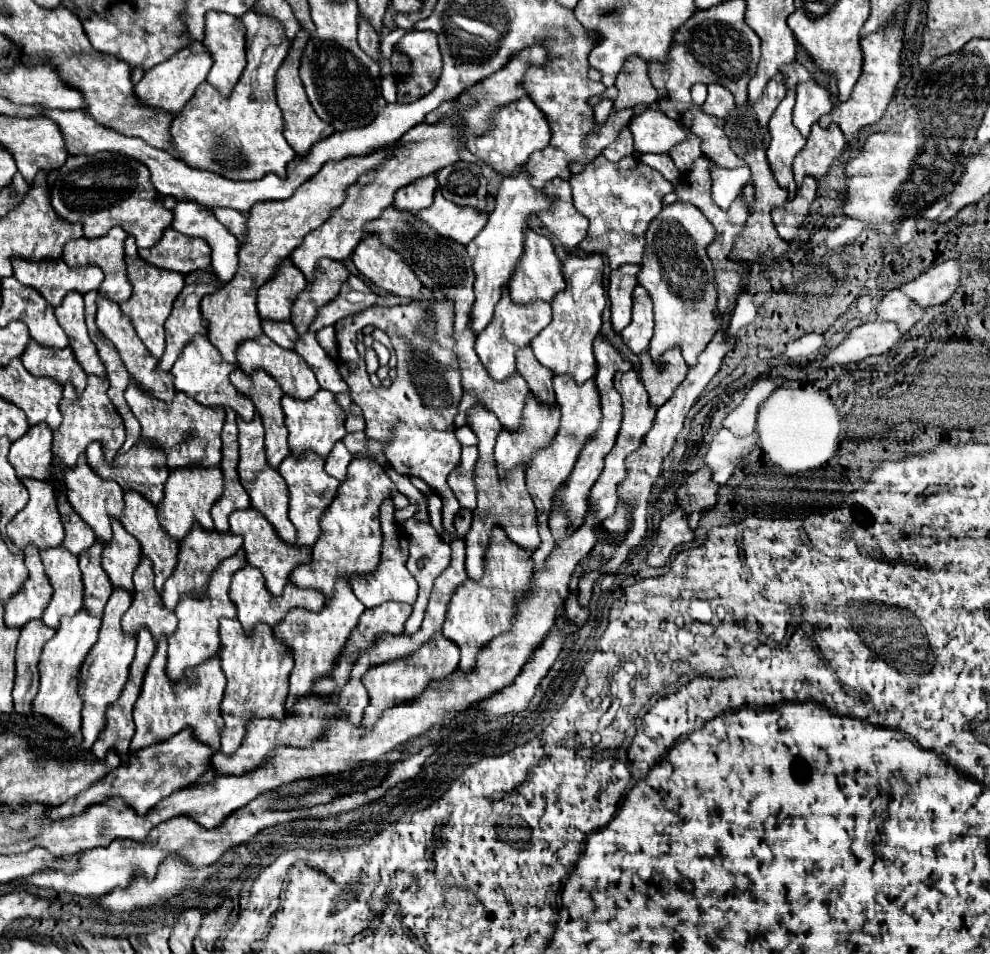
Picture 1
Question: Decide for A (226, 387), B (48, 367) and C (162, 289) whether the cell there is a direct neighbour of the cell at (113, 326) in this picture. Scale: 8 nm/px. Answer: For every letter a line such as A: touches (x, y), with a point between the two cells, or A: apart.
A: touches (173, 380)
B: apart
C: touches (136, 332)

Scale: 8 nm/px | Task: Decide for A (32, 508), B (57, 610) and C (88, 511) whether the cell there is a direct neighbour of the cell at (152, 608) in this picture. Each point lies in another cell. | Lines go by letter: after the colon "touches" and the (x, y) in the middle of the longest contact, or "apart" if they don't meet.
A: apart
B: apart
C: apart

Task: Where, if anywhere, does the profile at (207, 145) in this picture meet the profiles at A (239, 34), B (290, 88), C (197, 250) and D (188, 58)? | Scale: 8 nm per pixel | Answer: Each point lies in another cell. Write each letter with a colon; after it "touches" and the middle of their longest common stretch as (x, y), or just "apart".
A: touches (239, 77)
B: touches (279, 106)
C: apart
D: touches (190, 98)

